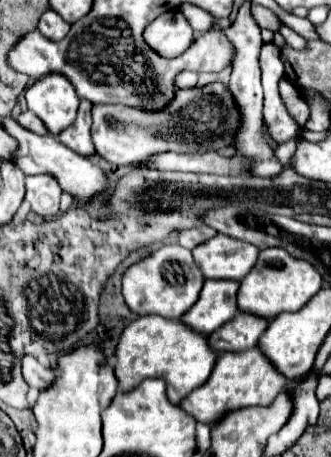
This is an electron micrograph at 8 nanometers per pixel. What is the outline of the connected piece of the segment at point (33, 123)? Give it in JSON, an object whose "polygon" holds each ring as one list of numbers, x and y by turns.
{"polygon":[[30,110,22,112,22,114,18,116,18,122,20,122,24,128,32,130,34,134,48,134,48,132,46,132,44,122,42,122,42,120,40,120,36,114,30,114]]}

